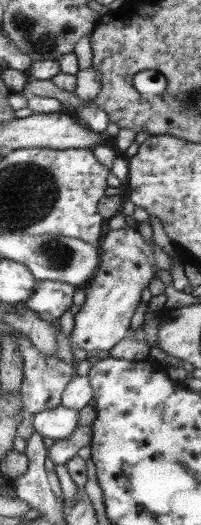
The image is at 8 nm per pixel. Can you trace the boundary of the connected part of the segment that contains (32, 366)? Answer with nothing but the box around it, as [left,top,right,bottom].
[16,337,74,413]

